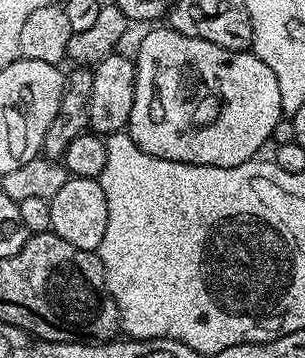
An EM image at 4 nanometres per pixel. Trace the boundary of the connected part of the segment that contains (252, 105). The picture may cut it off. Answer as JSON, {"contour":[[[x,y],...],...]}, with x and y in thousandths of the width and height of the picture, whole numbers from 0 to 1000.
{"contour":[[[518,70],[508,87],[492,87],[466,109],[466,123],[452,131],[446,151],[446,282],[433,282],[433,327],[420,372],[433,394],[446,394],[452,413],[498,439],[525,439],[538,450],[577,450],[580,455],[613,455],[616,461],[669,461],[672,466],[770,466],[790,455],[823,453],[833,433],[859,408],[889,397],[889,377],[905,344],[931,330],[925,296],[918,293],[918,235],[892,207],[892,193],[852,170],[816,140],[751,142],[721,126],[695,126],[695,115],[669,115],[643,103],[603,103],[590,92],[561,87],[554,73]]]}

